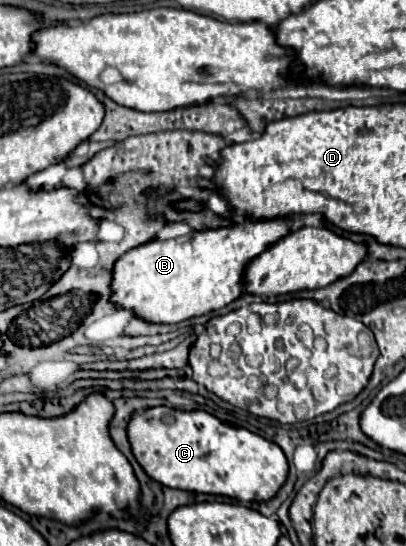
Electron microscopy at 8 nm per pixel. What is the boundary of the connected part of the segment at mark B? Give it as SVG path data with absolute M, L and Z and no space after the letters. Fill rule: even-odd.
M238 218L228 228L192 232L166 242L136 246L114 262L110 302L120 310L132 310L136 318L148 324L178 324L220 310L240 296L246 264L270 244L284 238L290 226L292 218Z

